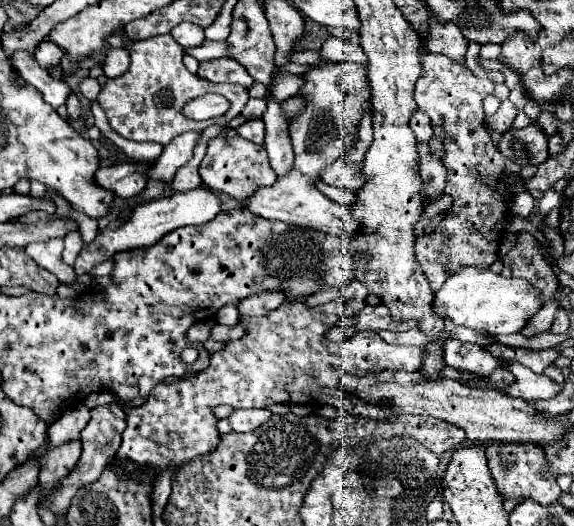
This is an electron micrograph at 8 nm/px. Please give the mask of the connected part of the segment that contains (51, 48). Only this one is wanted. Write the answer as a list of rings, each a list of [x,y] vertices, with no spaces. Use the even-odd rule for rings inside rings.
[[[45,40],[45,44],[39,44],[34,52],[38,64],[47,71],[50,66],[60,64],[63,55],[63,51],[49,40]]]

